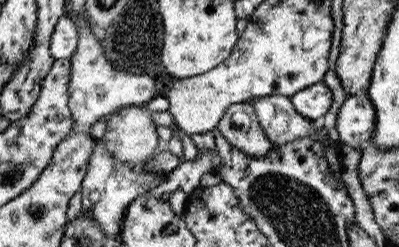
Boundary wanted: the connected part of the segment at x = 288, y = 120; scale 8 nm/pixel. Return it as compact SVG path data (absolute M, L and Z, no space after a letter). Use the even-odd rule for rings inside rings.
M269 95L251 101L258 122L266 137L274 145L290 143L298 138L309 138L316 134L318 140L331 143L321 122L313 122L297 113L290 97Z

